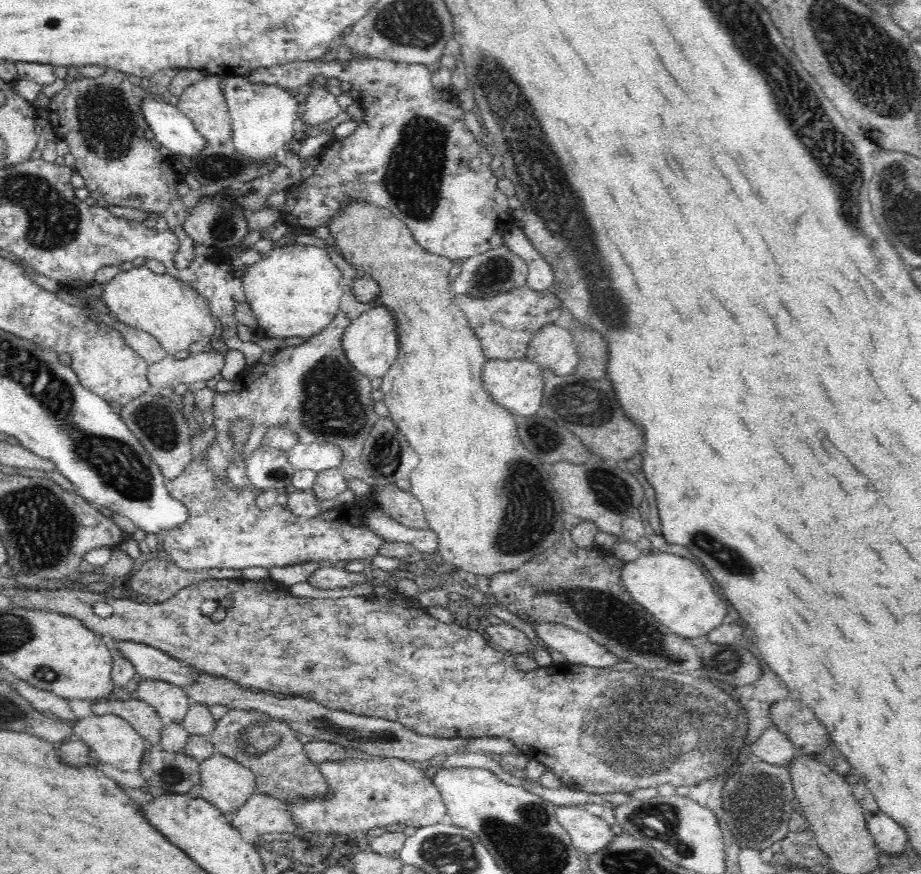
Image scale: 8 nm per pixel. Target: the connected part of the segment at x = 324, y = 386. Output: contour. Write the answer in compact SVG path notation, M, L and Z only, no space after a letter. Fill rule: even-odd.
M338 310L332 322L320 332L312 335L307 341L299 346L286 347L281 351L273 354L269 363L256 363L246 365L242 372L234 381L233 391L221 394L215 390L213 406L214 419L213 426L217 431L216 438L213 440L210 450L210 465L212 471L217 474L227 475L227 469L234 458L234 449L232 441L229 440L228 432L230 426L245 418L251 422L251 426L266 427L276 426L276 424L287 424L302 442L333 442L345 450L345 457L342 468L338 470L328 470L317 474L315 486L312 488L318 498L328 499L336 498L338 494L348 488L347 481L352 478L361 479L368 484L371 489L374 488L375 482L370 479L363 466L362 453L370 432L379 416L374 412L375 402L372 399L372 385L370 378L361 374L350 363L343 348L344 332L351 325L350 318Z

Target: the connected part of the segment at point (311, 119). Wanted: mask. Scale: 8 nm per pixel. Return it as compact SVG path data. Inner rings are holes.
M325 86L312 89L306 97L303 105L303 119L310 125L307 129L310 134L323 128L329 120L340 114L341 109L336 97L327 91Z

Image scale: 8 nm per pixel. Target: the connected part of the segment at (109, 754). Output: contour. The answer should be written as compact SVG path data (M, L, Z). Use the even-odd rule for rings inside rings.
M94 714L88 718L77 718L73 731L90 747L94 759L112 764L124 772L139 770L141 755L148 747L135 728L118 714Z

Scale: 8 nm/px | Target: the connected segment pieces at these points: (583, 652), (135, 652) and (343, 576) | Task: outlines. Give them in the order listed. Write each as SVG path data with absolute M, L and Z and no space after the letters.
M552 623L532 625L532 627L537 633L538 641L544 647L564 654L568 663L610 669L610 666L622 661L620 657L596 642L594 638L590 638L584 631Z
M132 641L112 642L123 655L135 666L137 674L146 679L156 679L182 688L196 685L202 676L200 671L182 664L168 654L148 645Z
M318 567L318 570L307 580L317 589L352 589L368 583L368 578L362 572L347 572L339 567Z

